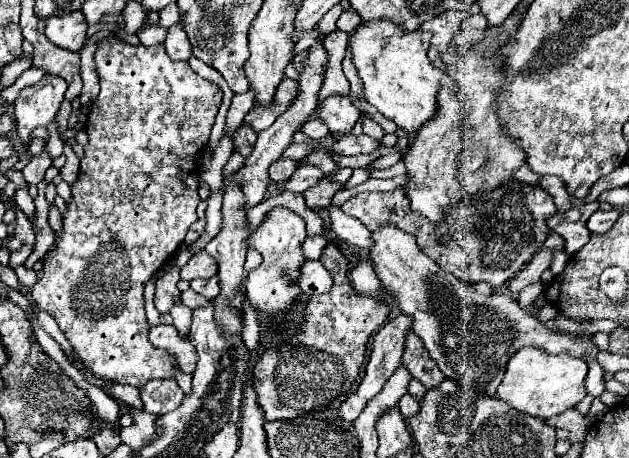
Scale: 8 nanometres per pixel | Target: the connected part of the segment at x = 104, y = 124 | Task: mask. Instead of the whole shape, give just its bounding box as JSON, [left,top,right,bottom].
[31,40,223,388]

